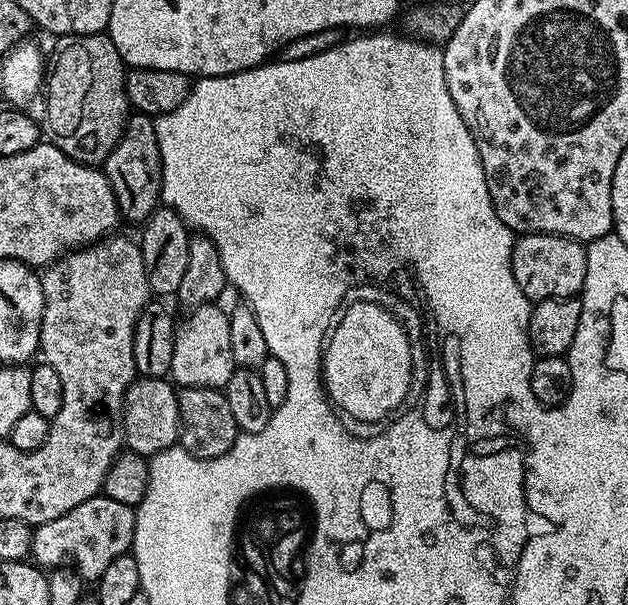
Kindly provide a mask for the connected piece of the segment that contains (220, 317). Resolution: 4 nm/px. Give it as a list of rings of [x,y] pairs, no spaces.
[[[220,305],[198,307],[177,330],[174,341],[174,361],[170,361],[170,379],[177,388],[215,387],[223,389],[238,369],[230,353],[229,312]]]

